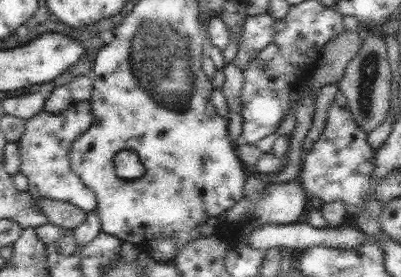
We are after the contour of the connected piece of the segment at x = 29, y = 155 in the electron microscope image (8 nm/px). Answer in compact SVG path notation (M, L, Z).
M89 100L73 103L64 113L53 114L43 111L26 122L24 133L17 142L21 156L21 172L28 177L28 192L33 198L49 198L69 202L84 212L97 210L94 191L85 186L70 166L70 147L72 143L88 131L92 125L93 114Z

